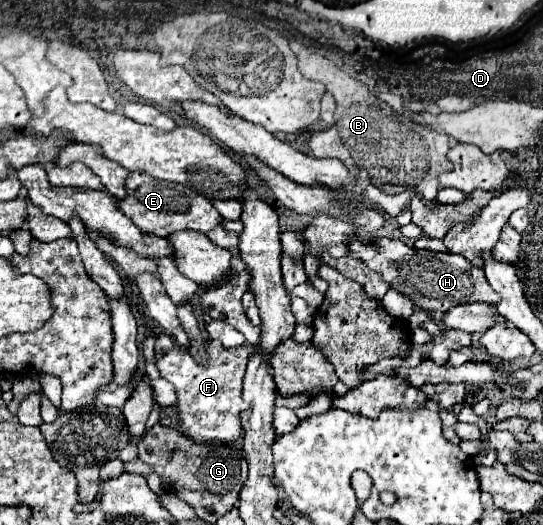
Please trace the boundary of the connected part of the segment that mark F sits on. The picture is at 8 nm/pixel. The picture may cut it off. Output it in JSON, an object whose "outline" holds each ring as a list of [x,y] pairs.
{"outline":[[[162,334],[156,340],[156,366],[168,382],[174,384],[178,394],[178,412],[184,434],[196,442],[222,444],[238,440],[242,432],[240,412],[244,410],[242,400],[242,378],[244,378],[248,356],[258,351],[257,346],[222,348],[218,340],[208,342],[208,366],[196,364],[196,360],[184,348],[176,346],[174,340]]]}

